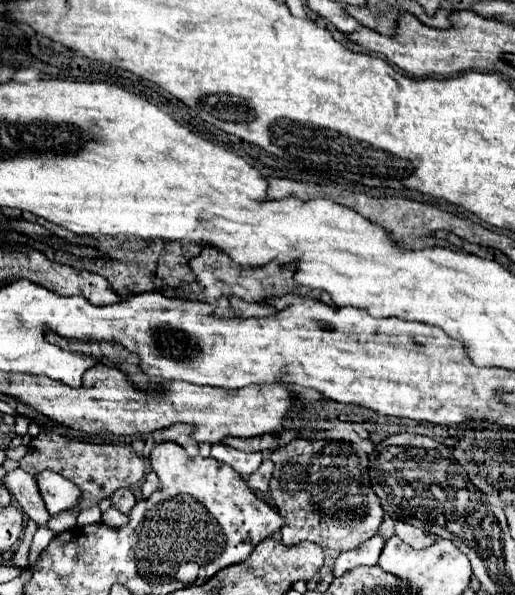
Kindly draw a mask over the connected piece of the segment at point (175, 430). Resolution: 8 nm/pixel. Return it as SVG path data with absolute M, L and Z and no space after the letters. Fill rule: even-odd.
M172 424L168 428L162 428L156 434L158 442L170 440L170 442L178 442L180 446L184 446L188 456L198 456L198 442L192 438L192 426L188 424Z

